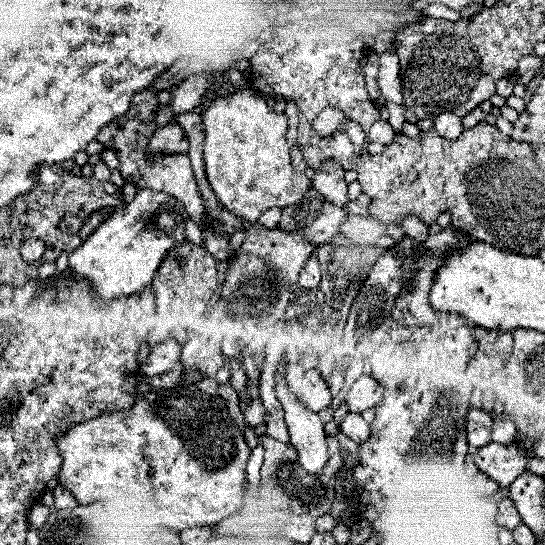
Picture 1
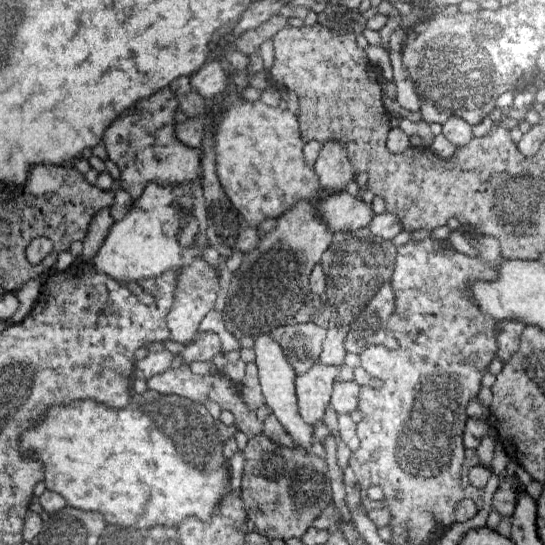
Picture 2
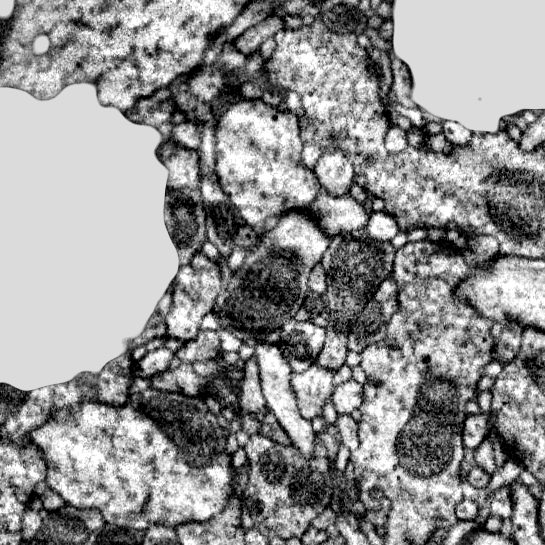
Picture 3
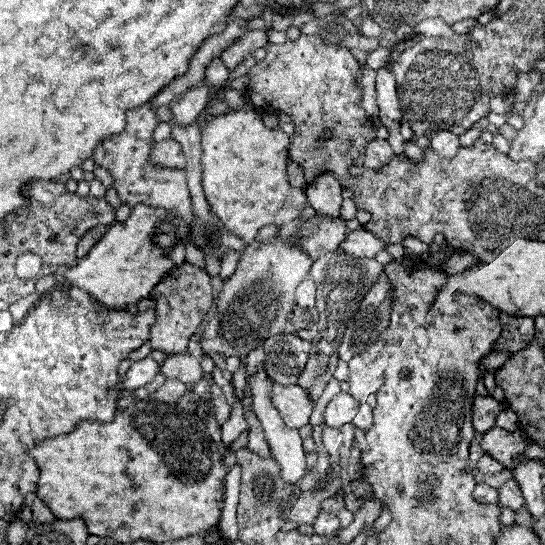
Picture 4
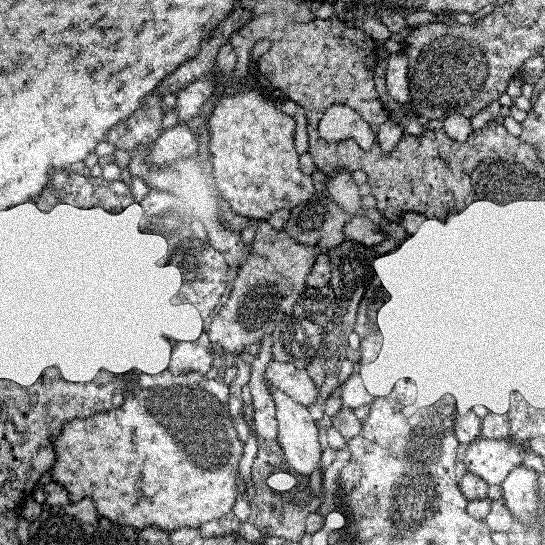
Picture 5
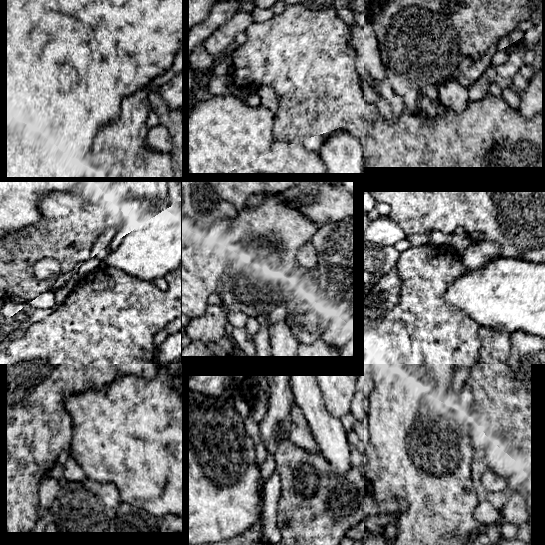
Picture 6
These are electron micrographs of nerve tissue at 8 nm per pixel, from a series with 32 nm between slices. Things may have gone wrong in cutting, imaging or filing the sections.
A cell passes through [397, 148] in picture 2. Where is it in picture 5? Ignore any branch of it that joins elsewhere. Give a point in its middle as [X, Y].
[389, 136]

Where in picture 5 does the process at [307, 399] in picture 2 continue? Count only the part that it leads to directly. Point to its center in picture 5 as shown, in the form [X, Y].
[297, 384]

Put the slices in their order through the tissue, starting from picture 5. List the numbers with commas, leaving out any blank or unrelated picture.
5, 1, 4, 6, 3, 2

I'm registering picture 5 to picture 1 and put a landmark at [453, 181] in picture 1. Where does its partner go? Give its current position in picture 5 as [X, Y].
[462, 183]

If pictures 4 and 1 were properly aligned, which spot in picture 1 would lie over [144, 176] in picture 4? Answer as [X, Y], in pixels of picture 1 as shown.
[147, 159]

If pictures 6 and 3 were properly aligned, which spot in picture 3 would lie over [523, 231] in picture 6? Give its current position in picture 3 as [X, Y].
[514, 225]

